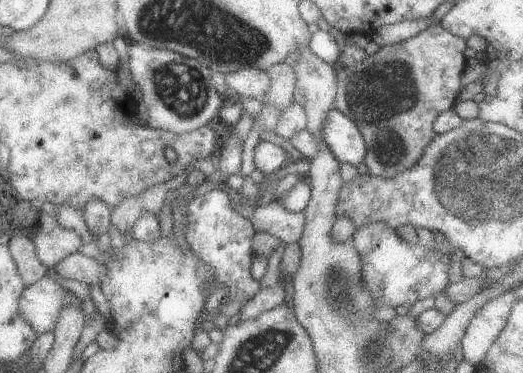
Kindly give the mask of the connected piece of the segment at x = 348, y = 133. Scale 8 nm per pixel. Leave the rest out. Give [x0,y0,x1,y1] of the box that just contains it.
[321,108,367,166]

